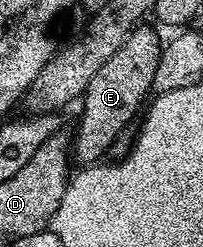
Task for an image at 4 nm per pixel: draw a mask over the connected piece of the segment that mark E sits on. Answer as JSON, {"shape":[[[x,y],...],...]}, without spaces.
{"shape":[[[143,28],[134,29],[115,55],[107,59],[87,83],[80,102],[81,118],[77,121],[77,134],[71,137],[72,156],[76,160],[78,157],[82,166],[88,167],[100,162],[104,158],[101,156],[112,150],[122,136],[121,132],[132,123],[137,112],[137,116],[142,112],[147,98],[153,93],[152,80],[159,66],[163,38],[155,30]]]}

